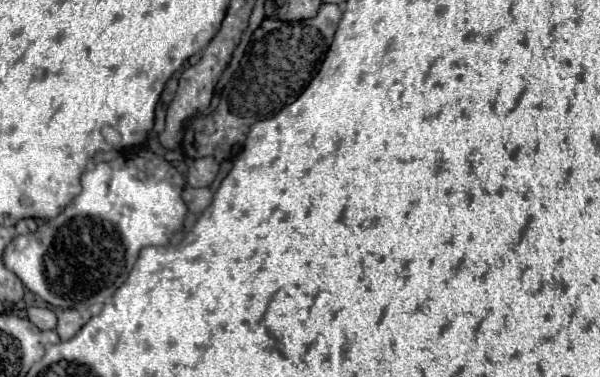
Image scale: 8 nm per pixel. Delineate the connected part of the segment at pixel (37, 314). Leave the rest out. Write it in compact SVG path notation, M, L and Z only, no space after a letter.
M29 308L27 310L27 318L41 330L53 330L55 324L57 324L57 316L49 310L49 308Z

